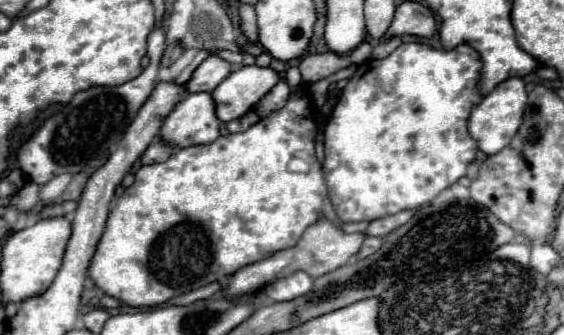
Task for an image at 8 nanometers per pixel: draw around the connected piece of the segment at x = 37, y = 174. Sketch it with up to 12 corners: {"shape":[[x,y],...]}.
{"shape":[[164,31],[150,65],[116,87],[80,91],[16,151],[46,185],[112,149],[152,93]]}

